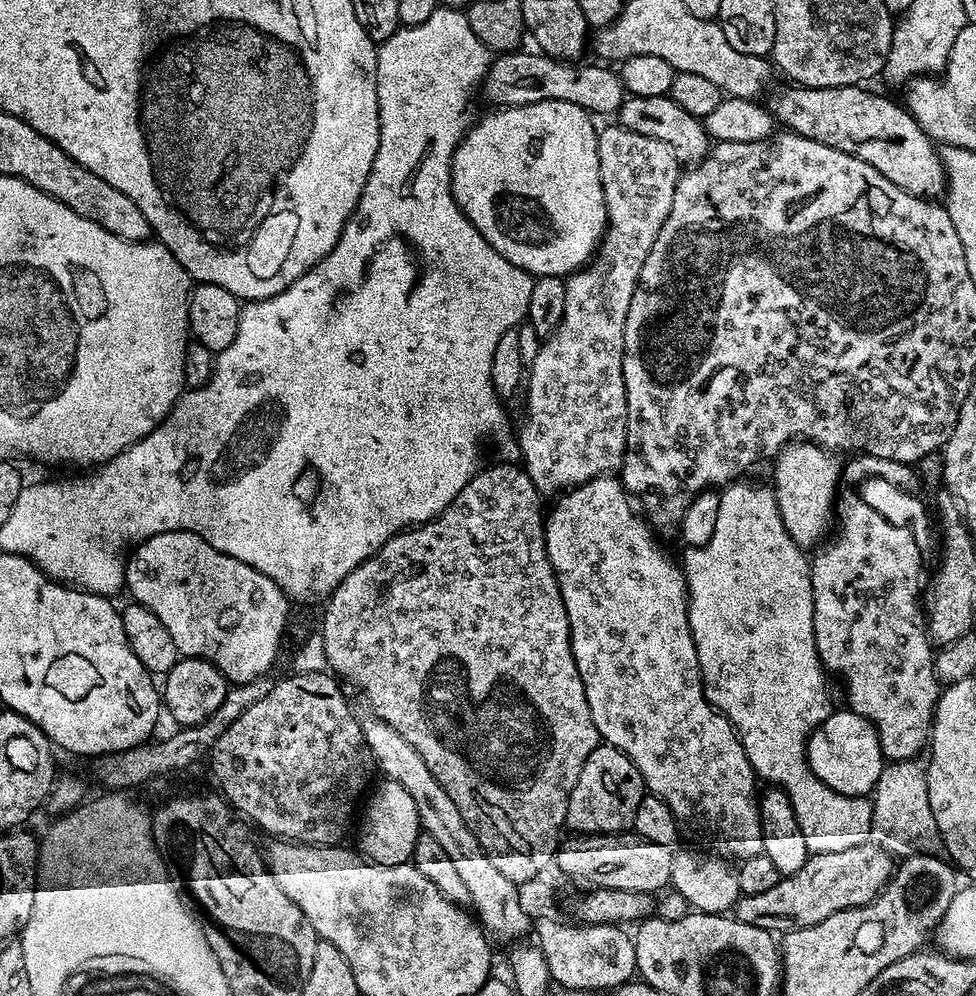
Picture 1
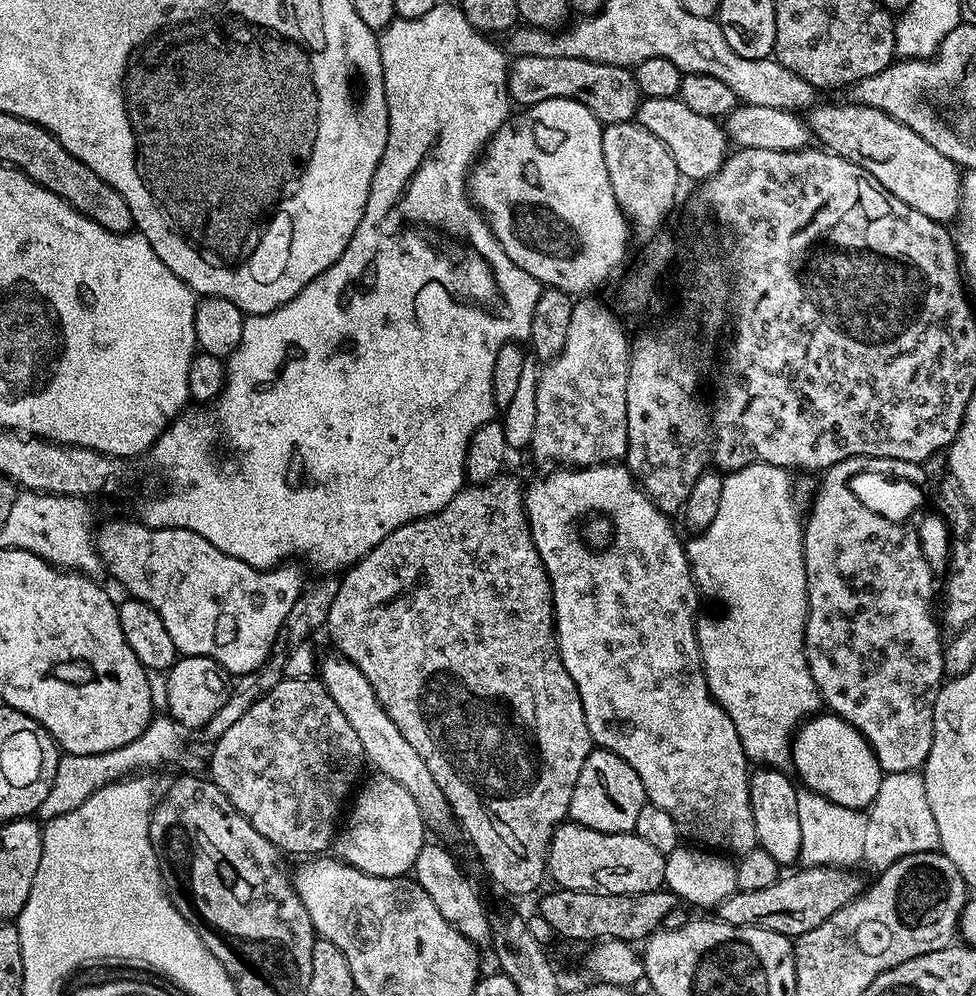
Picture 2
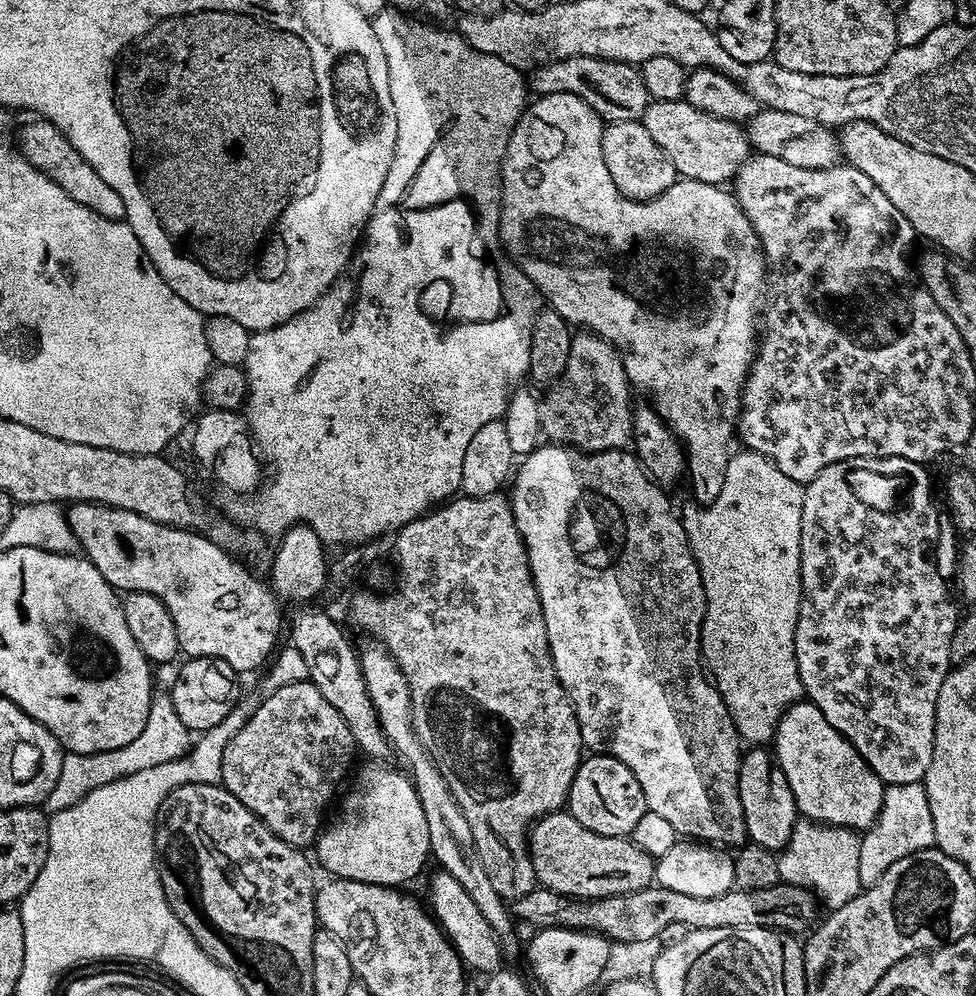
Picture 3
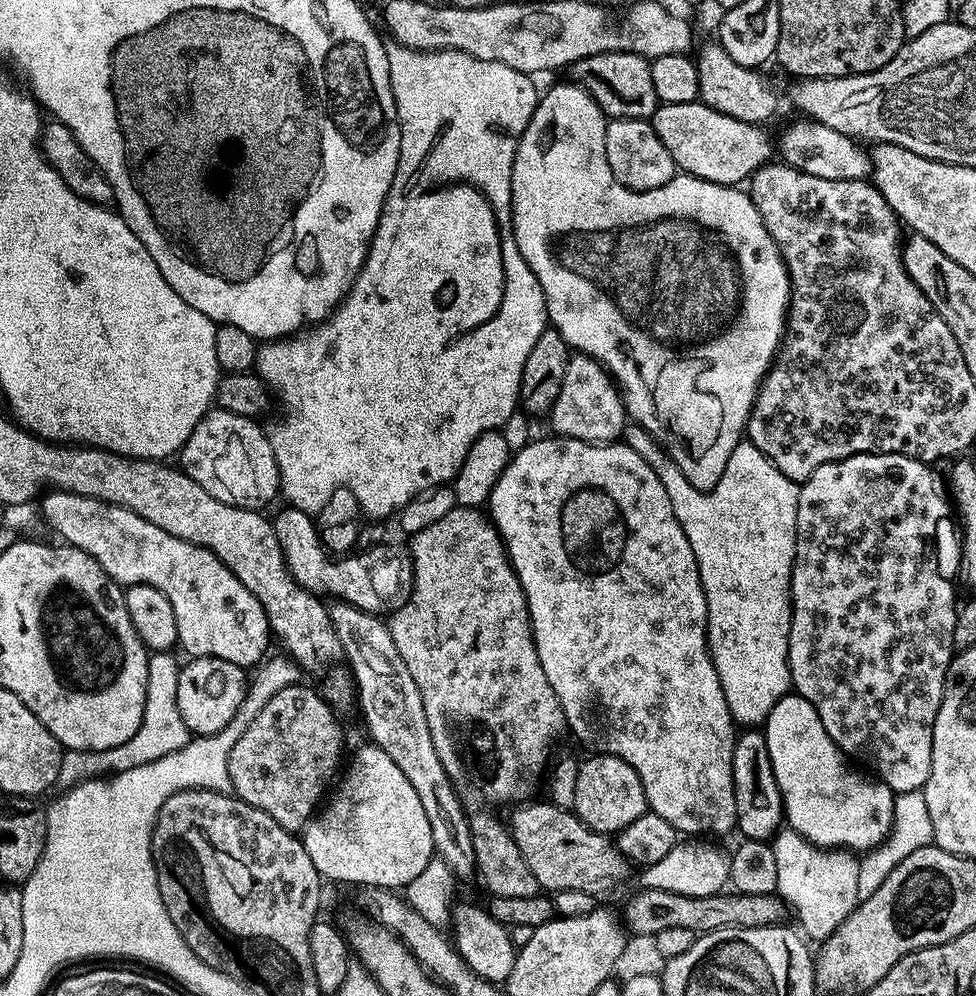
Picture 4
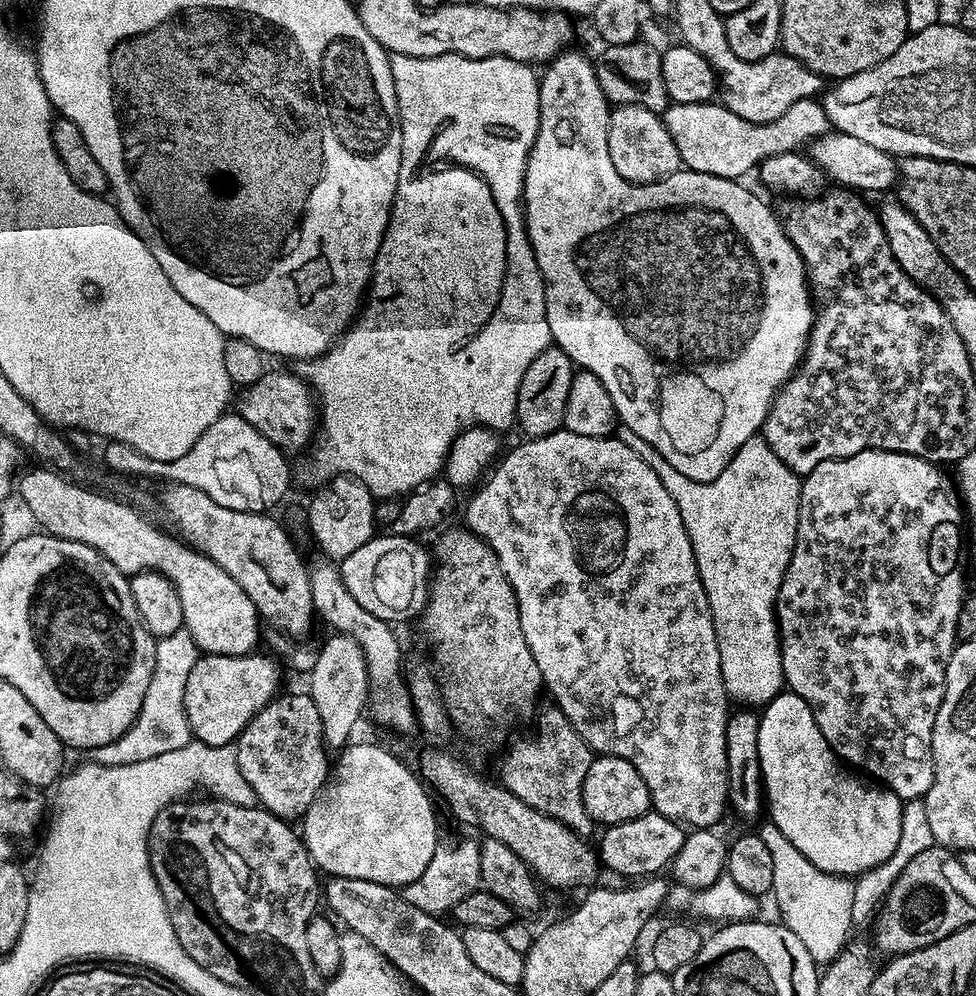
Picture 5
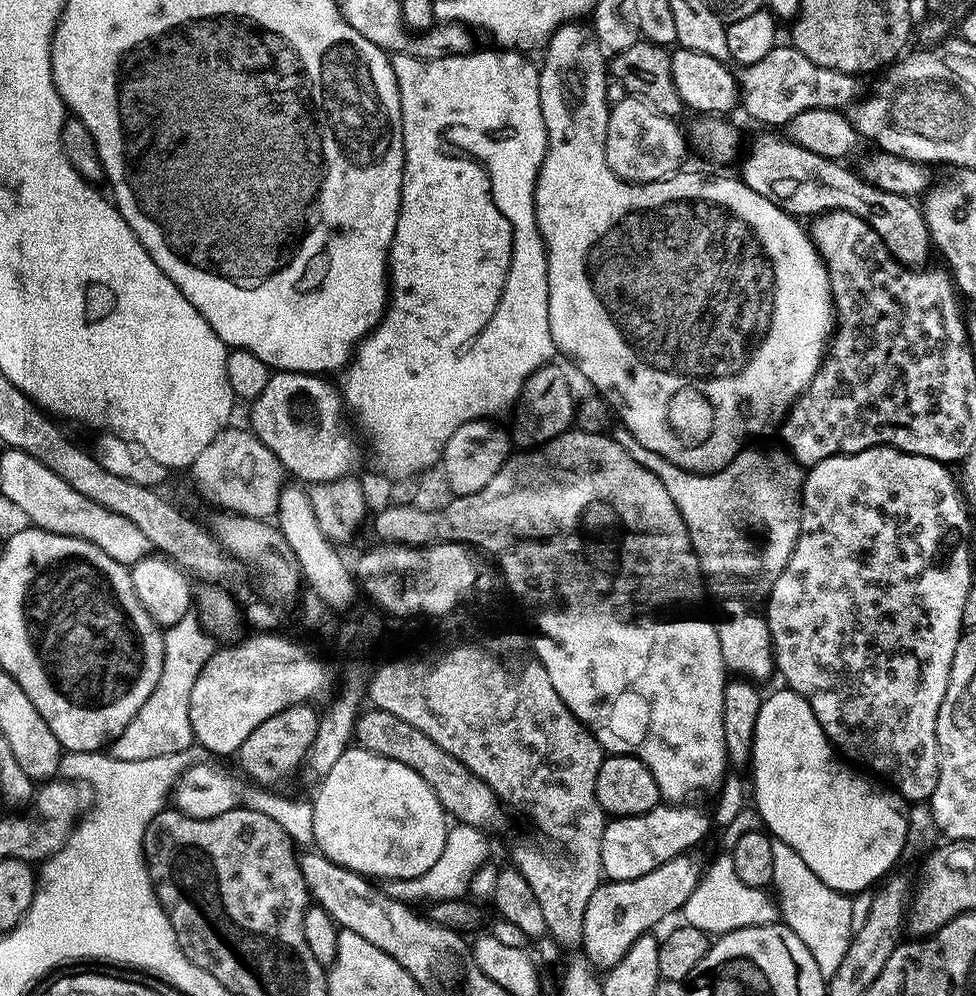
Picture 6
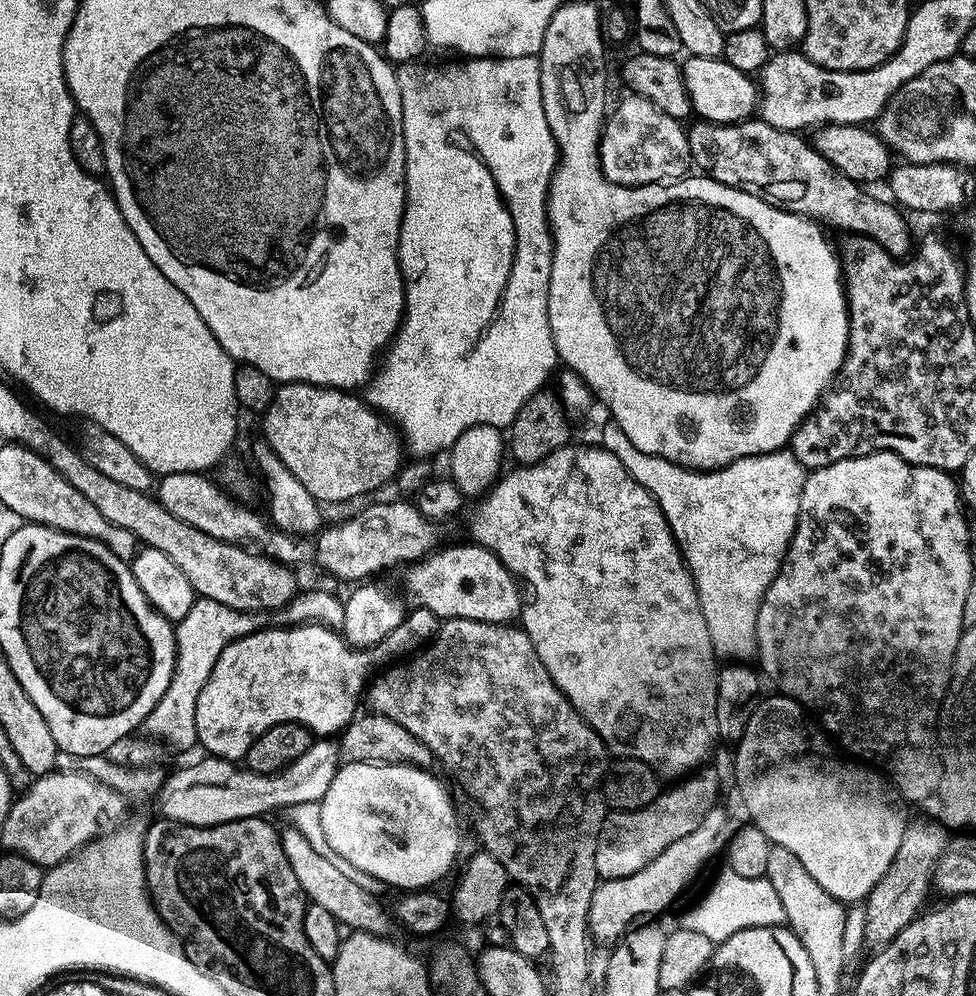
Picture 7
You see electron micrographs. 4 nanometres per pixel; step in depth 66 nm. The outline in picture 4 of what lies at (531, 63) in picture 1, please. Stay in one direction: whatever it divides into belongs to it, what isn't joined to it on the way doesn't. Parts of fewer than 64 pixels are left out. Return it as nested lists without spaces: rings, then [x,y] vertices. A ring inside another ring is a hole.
[[[599,52],[571,64],[570,73],[571,79],[585,88],[594,102],[598,102],[605,117],[613,120],[648,120],[660,104],[658,94],[654,92],[651,66],[652,60],[647,56],[639,56],[637,52]]]

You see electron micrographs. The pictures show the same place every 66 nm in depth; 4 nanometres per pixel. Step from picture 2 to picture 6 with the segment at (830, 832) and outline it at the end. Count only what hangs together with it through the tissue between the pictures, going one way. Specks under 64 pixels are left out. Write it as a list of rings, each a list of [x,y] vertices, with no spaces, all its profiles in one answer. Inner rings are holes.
[[[778,839],[772,840],[770,846],[774,854],[774,878],[772,888],[774,891],[778,912],[781,921],[791,931],[801,938],[802,942],[813,954],[818,964],[819,973],[826,980],[832,978],[845,958],[849,942],[852,940],[852,898],[845,893],[827,887],[806,862],[786,842]]]

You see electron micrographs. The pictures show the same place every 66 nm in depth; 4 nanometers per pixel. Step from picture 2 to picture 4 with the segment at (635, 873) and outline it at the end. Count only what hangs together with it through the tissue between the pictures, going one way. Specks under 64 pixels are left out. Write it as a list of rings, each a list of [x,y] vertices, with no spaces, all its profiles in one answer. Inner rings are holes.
[[[526,802],[519,805],[511,818],[508,818],[509,832],[522,854],[523,861],[529,867],[531,874],[539,882],[543,891],[557,894],[556,892],[580,892],[582,894],[602,894],[620,882],[624,881],[631,863],[617,850],[615,843],[603,833],[595,832],[585,827],[575,816],[573,811],[562,809],[551,802],[532,804]]]

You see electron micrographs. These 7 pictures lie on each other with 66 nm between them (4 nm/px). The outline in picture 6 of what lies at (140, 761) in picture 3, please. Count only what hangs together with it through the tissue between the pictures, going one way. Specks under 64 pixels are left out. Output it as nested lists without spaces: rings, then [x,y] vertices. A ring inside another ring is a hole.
[[[193,613],[181,618],[163,633],[162,674],[159,675],[158,684],[142,704],[142,709],[127,724],[126,730],[109,745],[109,755],[119,761],[141,761],[161,757],[162,754],[182,753],[195,743],[189,714],[190,690],[194,688],[202,666],[215,652],[216,642]]]

